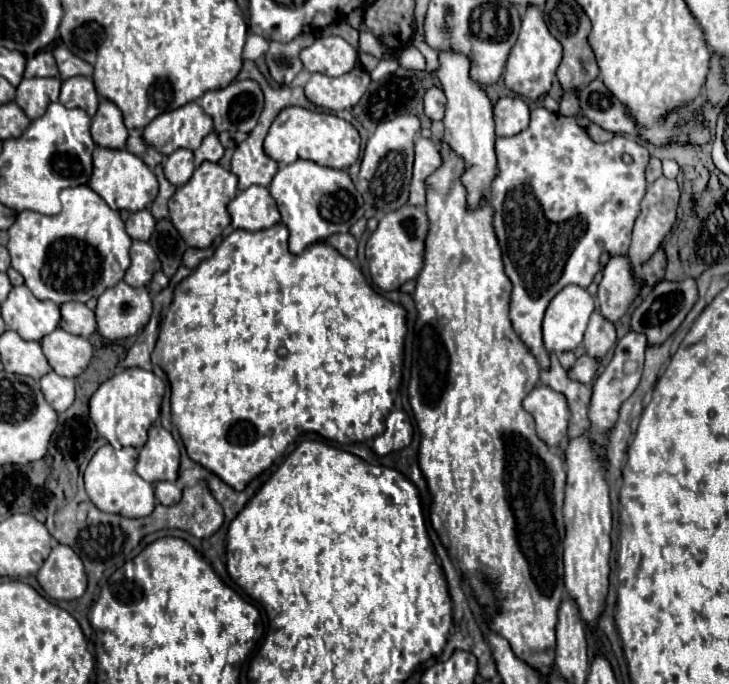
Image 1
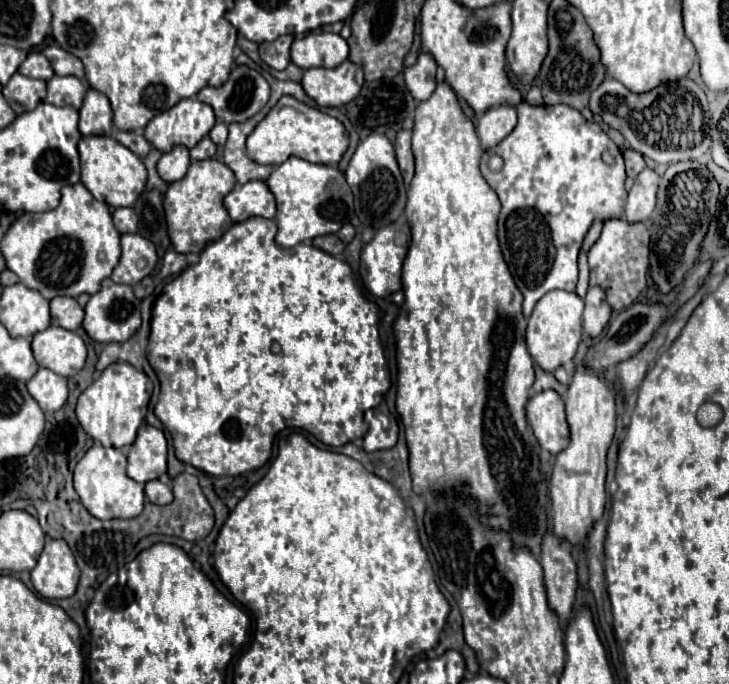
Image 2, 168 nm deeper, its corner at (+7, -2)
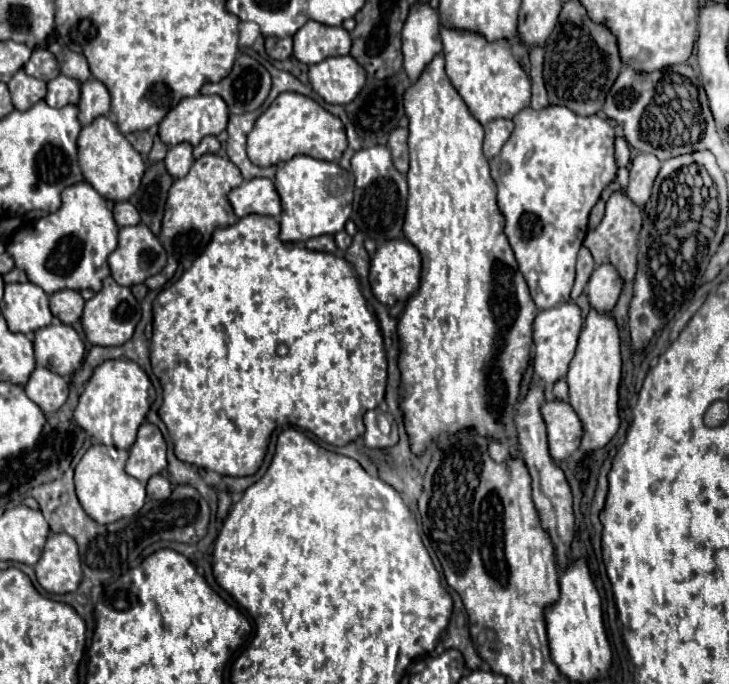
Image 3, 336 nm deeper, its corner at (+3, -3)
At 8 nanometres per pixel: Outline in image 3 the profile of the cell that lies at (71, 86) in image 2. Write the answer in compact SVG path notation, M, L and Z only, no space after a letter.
M59 75L53 81L47 83L47 105L51 107L65 107L65 105L77 105L81 97L81 83L77 79Z

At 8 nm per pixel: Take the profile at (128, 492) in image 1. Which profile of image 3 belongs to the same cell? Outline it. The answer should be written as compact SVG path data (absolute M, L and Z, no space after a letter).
M91 445L87 449L75 467L75 489L85 513L101 525L119 521L123 517L133 517L145 503L145 485L141 485L135 477L129 477L125 469L109 455L105 445Z

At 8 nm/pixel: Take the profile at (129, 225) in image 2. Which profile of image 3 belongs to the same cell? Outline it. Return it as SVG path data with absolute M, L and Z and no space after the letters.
M129 201L115 203L113 215L115 215L115 223L119 227L127 227L127 225L137 225L139 223L139 213L137 213L137 209Z

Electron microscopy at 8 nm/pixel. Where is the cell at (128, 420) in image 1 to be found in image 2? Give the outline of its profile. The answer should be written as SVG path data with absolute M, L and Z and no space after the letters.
M113 362L109 364L101 376L79 396L77 400L77 420L81 428L95 440L107 446L123 448L129 446L135 440L137 428L143 422L147 414L147 404L149 404L153 392L151 380L135 370L127 362Z

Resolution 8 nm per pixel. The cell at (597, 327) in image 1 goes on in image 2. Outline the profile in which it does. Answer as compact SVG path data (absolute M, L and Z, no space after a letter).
M591 286L585 296L585 312L583 312L583 330L587 336L597 336L607 326L611 318L611 306L605 298L605 290L599 286Z

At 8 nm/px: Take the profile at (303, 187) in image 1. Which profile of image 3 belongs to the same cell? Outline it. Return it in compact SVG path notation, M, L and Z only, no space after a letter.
M295 155L285 161L275 175L275 189L281 197L281 241L305 243L311 237L339 233L353 205L353 175L333 161L319 161L307 155Z

